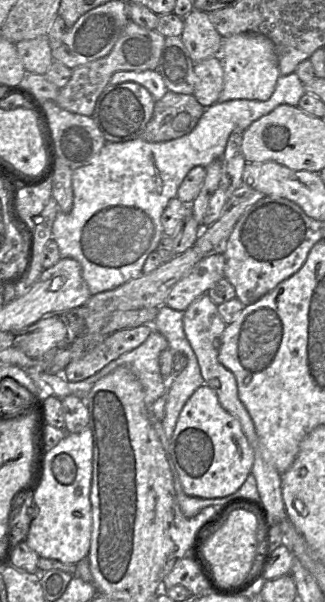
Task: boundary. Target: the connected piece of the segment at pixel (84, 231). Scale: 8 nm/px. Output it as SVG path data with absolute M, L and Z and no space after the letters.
M296 72L280 74L275 90L268 100L236 99L216 102L205 108L194 129L183 137L158 143L147 142L142 138L106 143L89 163L72 172L72 210L69 213L59 211L52 226L52 240L56 242L61 258L72 258L79 262L91 295L115 289L139 277L147 257L157 249L160 240L165 236L162 214L169 201L177 197L178 188L188 172L195 166L207 167L214 160L220 159L233 131L245 131L254 121L281 104L298 106L304 93L304 85Z

